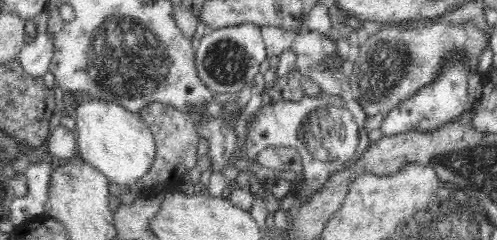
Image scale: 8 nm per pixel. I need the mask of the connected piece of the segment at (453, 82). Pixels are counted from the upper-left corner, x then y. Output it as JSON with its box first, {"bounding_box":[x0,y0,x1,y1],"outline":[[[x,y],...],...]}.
{"bounding_box":[380,60,468,137],"outline":[[[454,60],[444,69],[443,76],[391,109],[382,121],[380,131],[388,137],[412,131],[438,131],[444,124],[458,120],[468,108],[468,70],[460,60]]]}

